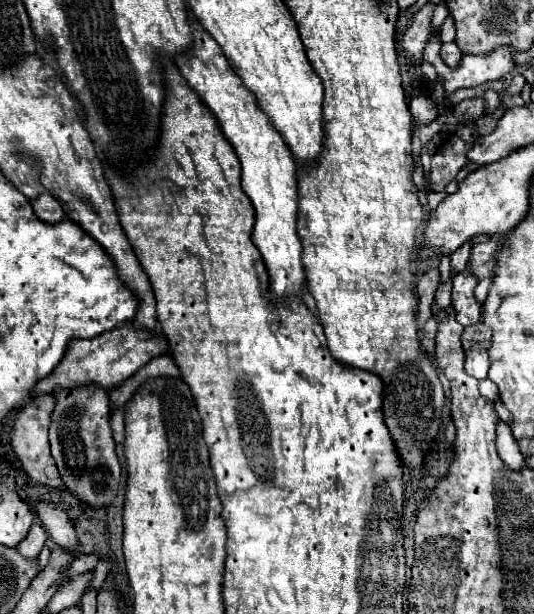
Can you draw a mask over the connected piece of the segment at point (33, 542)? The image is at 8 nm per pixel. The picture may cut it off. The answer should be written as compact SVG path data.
M33 524L31 530L29 530L29 534L27 534L27 538L17 546L19 554L23 558L27 558L27 560L35 560L39 556L39 552L41 552L43 544L45 544L45 538L47 538L45 530L41 526L35 526Z

